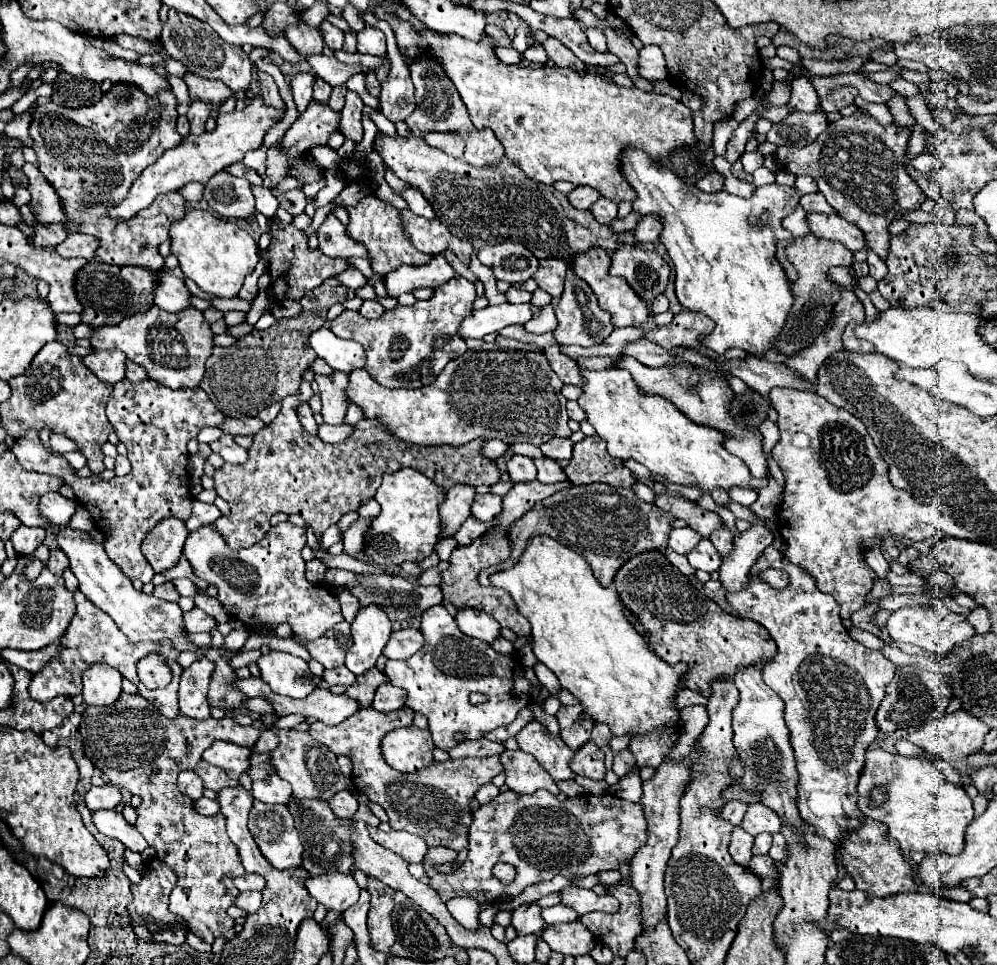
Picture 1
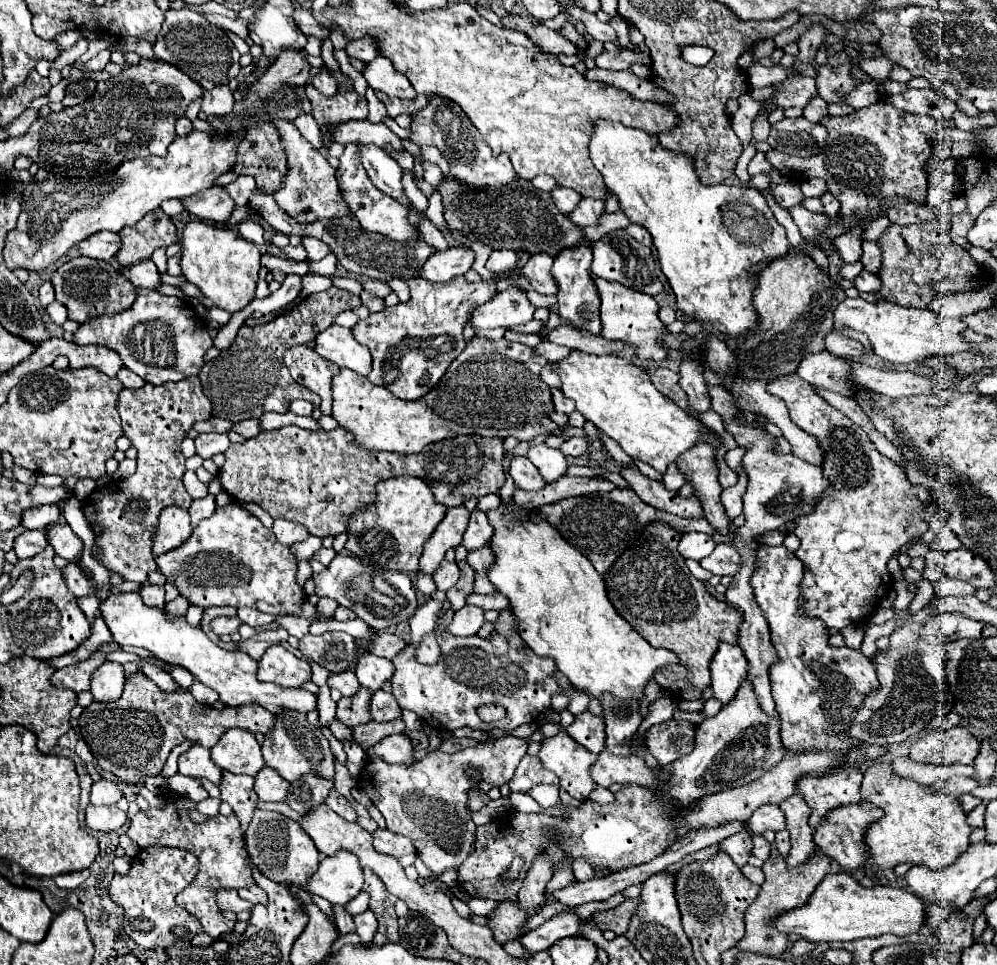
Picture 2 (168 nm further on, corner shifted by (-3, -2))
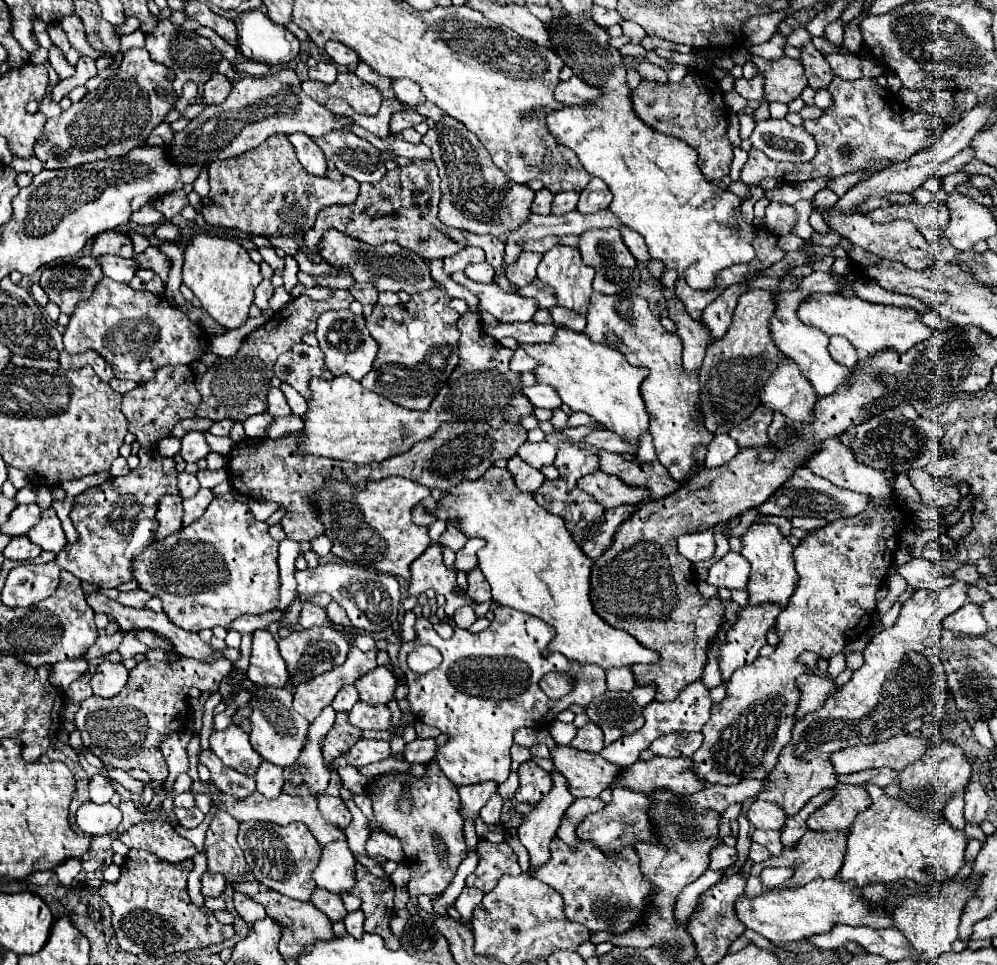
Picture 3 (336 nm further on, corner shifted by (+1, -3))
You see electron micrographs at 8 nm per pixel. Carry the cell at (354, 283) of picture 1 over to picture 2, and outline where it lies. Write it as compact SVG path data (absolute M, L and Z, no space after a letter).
M304 274L302 276L302 292L300 296L308 296L312 292L320 292L332 288L332 278L330 276L320 276L320 274Z

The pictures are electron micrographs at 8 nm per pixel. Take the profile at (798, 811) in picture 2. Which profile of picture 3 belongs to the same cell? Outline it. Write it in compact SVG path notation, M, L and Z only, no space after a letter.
M954 581L952 585L930 591L918 589L904 605L898 621L874 635L868 647L862 651L864 665L852 673L850 681L840 687L822 707L796 719L792 727L792 739L778 755L778 765L766 775L758 799L772 801L784 807L786 815L796 815L810 797L822 789L836 785L834 767L830 755L858 743L886 741L890 735L902 733L902 727L930 713L934 707L942 707L948 697L948 683L942 661L936 657L932 633L936 633L942 621L958 611L968 597L968 583Z

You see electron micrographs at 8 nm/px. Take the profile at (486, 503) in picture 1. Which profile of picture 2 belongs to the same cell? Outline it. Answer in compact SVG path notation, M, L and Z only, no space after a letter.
M476 508L470 516L462 544L466 546L466 550L474 550L478 546L484 546L492 538L492 534L494 534L494 526L488 522L486 512Z

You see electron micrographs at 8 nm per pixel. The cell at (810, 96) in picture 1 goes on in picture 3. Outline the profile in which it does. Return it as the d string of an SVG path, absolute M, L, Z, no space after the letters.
M750 55L750 61L756 65L758 73L764 77L764 99L790 103L808 85L804 67L800 61L790 57L780 57L778 61L768 61L758 55Z

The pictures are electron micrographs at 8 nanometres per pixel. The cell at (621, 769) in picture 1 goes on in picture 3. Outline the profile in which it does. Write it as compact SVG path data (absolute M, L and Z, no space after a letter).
M606 691L606 695L600 695L588 705L586 713L604 731L604 745L636 733L644 725L642 707L624 691Z

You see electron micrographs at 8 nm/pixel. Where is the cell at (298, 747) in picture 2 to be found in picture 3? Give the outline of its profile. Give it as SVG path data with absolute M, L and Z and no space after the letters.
M250 685L250 743L254 747L254 751L280 767L290 767L290 763L294 763L294 759L298 759L300 751L302 751L302 743L306 741L306 731L308 731L308 721L298 715L292 709L292 691L288 687L262 687L262 685Z

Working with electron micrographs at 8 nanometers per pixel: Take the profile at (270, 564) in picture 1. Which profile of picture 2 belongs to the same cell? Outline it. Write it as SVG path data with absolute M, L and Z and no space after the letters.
M232 502L230 506L216 508L208 520L202 520L194 528L192 536L178 550L156 558L158 570L166 574L166 580L192 604L202 608L248 606L272 616L302 616L312 622L324 620L318 608L308 602L304 588L296 582L298 564L290 546L280 544L274 532L264 528L248 510L232 508L240 506Z

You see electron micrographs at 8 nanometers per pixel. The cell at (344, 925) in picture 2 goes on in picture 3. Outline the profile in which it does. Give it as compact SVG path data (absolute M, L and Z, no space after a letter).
M320 887L314 889L310 901L312 901L312 903L314 903L322 913L326 913L326 915L330 917L330 921L344 919L346 913L348 913L348 911L344 909L344 905L342 905L340 895L330 893L330 891L326 891L326 889L320 889Z

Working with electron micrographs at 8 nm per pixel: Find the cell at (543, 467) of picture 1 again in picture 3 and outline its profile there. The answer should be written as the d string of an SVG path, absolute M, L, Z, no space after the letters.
M548 441L542 443L524 443L518 449L518 457L524 459L526 463L530 463L532 467L544 467L544 465L552 465L554 463L554 455L556 455L556 447Z

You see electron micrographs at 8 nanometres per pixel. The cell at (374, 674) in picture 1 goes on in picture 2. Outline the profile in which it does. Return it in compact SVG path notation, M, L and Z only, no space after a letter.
M360 688L350 698L340 698L336 718L342 724L346 724L348 728L370 722L372 720L372 714L370 714L370 698L372 698L372 690L366 690L366 688Z

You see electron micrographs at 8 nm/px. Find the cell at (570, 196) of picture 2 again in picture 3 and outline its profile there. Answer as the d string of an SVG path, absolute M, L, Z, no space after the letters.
M540 189L534 193L534 201L530 211L540 213L540 215L550 215L550 203L552 203L552 193L548 189Z

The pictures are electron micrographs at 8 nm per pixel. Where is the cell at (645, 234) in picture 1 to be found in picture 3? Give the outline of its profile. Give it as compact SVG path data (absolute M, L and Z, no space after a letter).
M622 227L622 237L624 237L626 247L630 247L630 253L638 259L638 263L648 263L650 261L648 247L646 247L644 239L636 231L632 231L628 227Z

